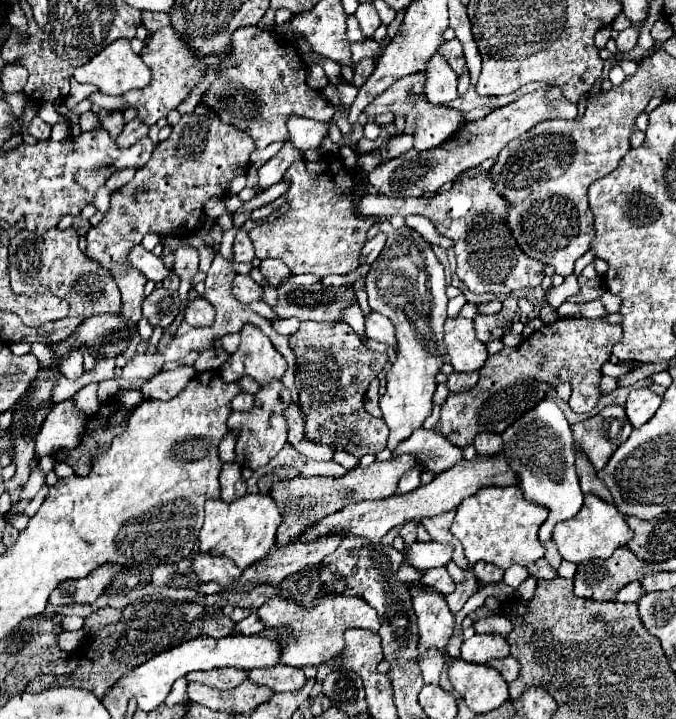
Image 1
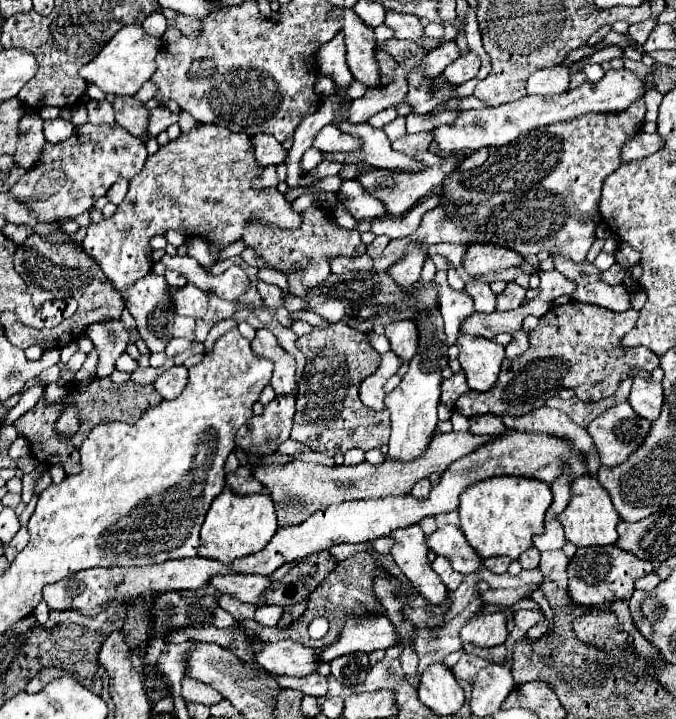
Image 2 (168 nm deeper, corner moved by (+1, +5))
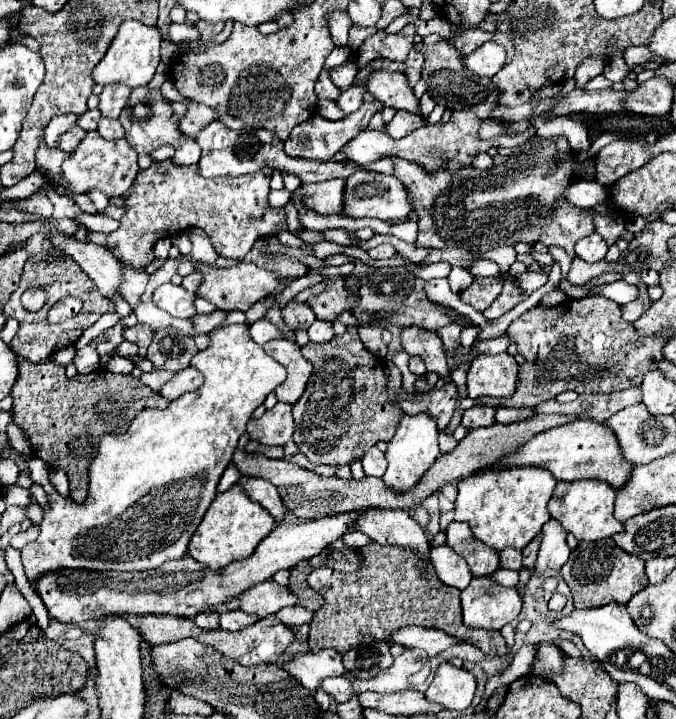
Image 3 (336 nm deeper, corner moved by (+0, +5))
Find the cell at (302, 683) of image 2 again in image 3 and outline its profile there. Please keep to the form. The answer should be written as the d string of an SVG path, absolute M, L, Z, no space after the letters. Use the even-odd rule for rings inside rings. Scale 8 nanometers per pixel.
M343 676L339 678L325 678L319 688L323 692L327 692L335 702L347 702L351 696L353 696L353 690L351 690L351 682Z

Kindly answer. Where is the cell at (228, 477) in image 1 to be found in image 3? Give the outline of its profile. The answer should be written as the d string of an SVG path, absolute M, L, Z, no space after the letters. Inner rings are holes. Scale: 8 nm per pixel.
M243 476L243 478L239 480L239 486L245 490L245 494L247 494L251 500L255 500L255 502L259 502L263 508L267 508L269 514L275 516L277 522L283 520L283 516L285 516L287 510L285 510L281 498L279 498L277 488L275 488L271 482L263 480L263 478Z

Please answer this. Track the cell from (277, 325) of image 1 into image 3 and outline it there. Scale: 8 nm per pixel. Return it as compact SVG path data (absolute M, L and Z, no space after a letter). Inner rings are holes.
M315 320L311 326L309 326L309 340L311 342L327 342L331 340L331 336L335 334L333 332L333 324L331 322L323 322L323 320Z

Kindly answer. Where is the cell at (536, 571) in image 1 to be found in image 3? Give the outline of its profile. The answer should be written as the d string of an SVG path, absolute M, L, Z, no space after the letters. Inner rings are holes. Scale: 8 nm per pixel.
M541 534L535 536L535 540L531 540L531 544L527 544L527 548L523 548L523 566L525 566L527 570L533 570L533 568L535 568L537 550L539 550L539 540L541 540Z

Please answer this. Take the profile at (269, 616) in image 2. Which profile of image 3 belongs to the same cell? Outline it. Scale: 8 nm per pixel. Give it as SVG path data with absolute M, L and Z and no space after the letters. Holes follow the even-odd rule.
M287 606L287 608L281 608L281 612L275 614L275 616L279 618L281 624L285 624L285 626L291 628L291 626L301 626L305 622L311 622L313 612L301 608L301 606Z

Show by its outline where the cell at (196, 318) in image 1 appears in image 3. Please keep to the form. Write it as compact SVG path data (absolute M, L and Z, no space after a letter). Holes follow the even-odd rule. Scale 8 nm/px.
M171 282L161 284L153 294L155 306L169 312L175 318L193 318L197 314L195 310L195 294L187 292L181 286L175 286Z

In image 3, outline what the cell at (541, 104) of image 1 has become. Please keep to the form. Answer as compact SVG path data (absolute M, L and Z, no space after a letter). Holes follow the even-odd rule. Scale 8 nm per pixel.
M355 170L347 178L347 188L345 188L345 214L353 218L379 218L379 220L389 220L389 222L399 222L405 220L407 214L411 212L411 204L407 200L407 190L395 176L387 174L377 174L377 172L367 172L367 170Z

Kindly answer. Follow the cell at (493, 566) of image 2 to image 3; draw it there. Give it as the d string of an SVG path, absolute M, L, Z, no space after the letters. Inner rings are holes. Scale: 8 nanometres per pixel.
M505 548L499 552L499 564L501 568L511 568L511 570L521 570L521 552L513 548Z

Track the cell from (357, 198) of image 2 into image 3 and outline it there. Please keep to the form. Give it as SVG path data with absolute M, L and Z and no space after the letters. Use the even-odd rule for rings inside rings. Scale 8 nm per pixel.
M333 178L327 182L303 186L303 200L317 214L343 214L343 198L345 198L345 180Z

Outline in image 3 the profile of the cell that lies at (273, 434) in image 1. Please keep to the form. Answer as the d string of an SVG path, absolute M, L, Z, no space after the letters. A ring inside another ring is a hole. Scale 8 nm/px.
M277 402L271 410L267 410L259 420L251 418L247 422L249 440L267 444L267 446L283 446L293 436L293 416L291 404Z

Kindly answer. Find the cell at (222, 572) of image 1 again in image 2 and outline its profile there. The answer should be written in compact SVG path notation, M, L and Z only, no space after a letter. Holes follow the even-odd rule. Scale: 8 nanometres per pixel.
M226 574L226 576L214 576L210 584L220 594L230 594L238 598L240 602L248 602L254 606L264 606L264 592L270 588L270 578L260 574Z

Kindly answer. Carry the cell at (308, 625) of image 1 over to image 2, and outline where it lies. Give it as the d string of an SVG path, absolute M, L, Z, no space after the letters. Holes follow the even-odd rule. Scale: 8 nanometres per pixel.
M350 616L338 642L320 650L322 662L332 662L338 656L352 652L374 652L386 650L398 644L396 628L386 616Z

